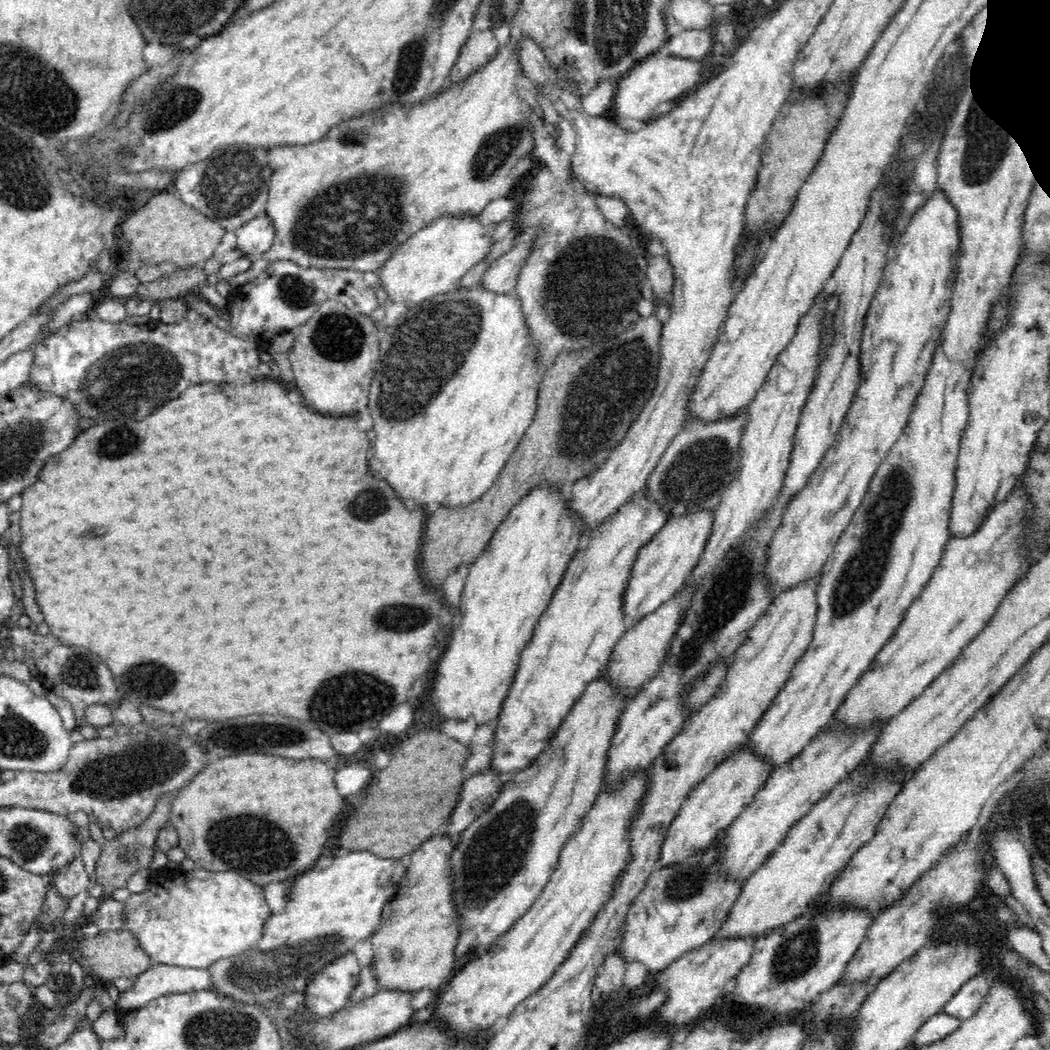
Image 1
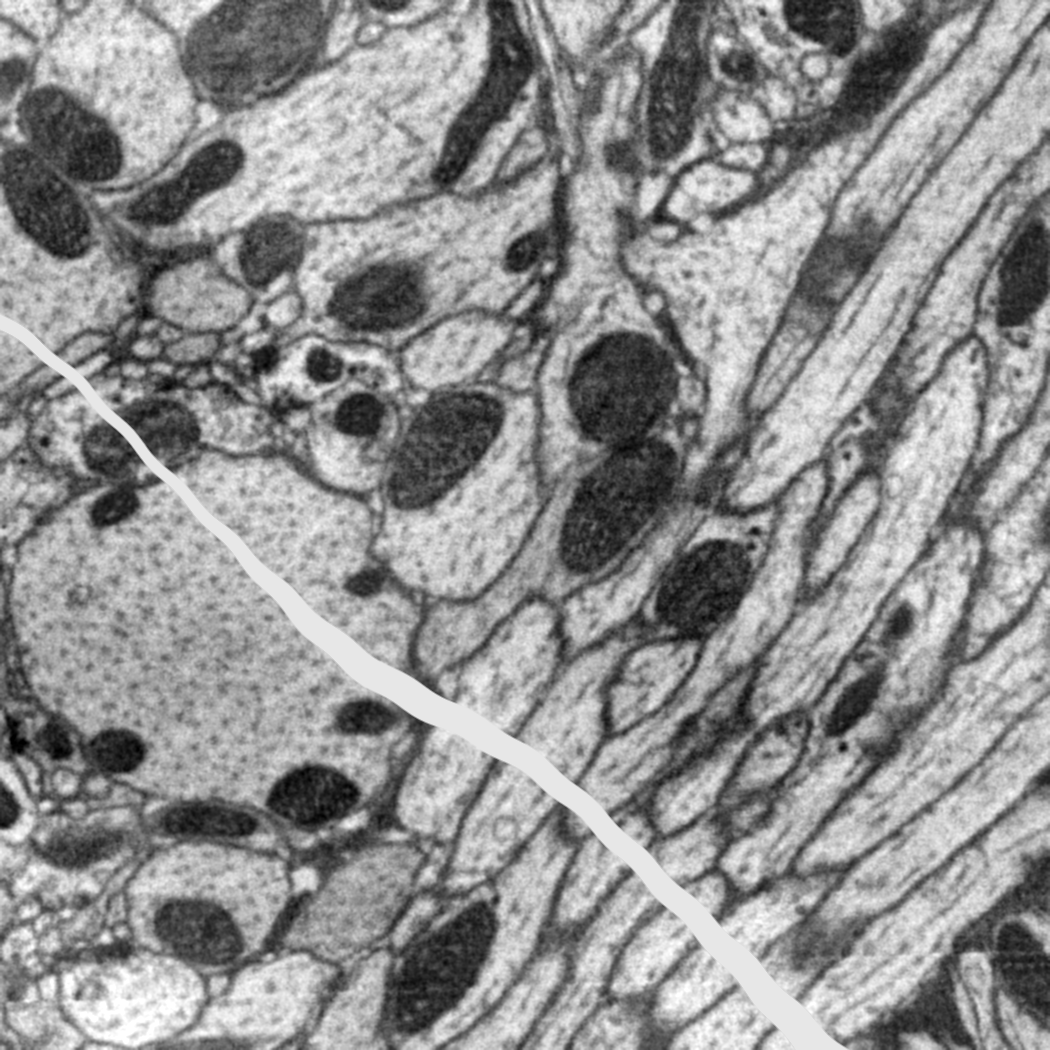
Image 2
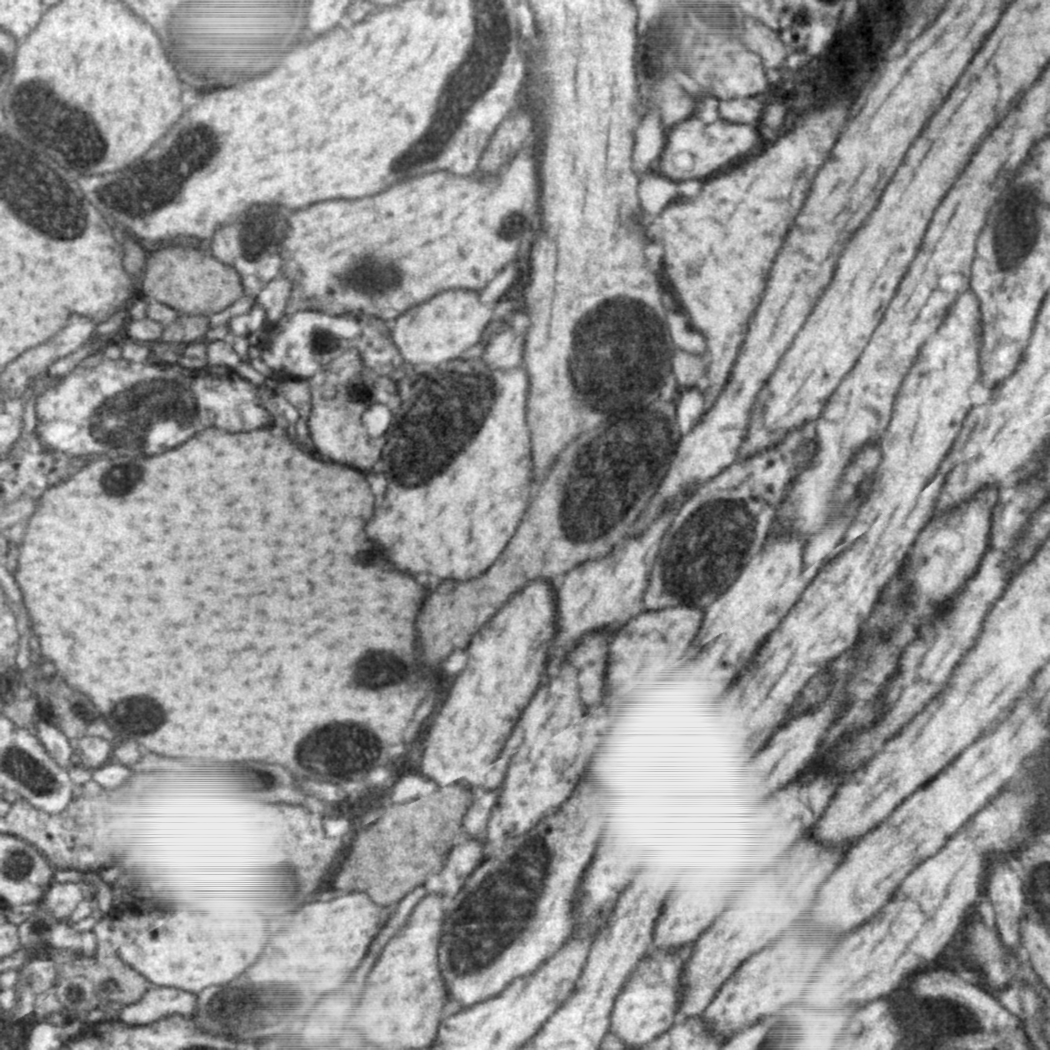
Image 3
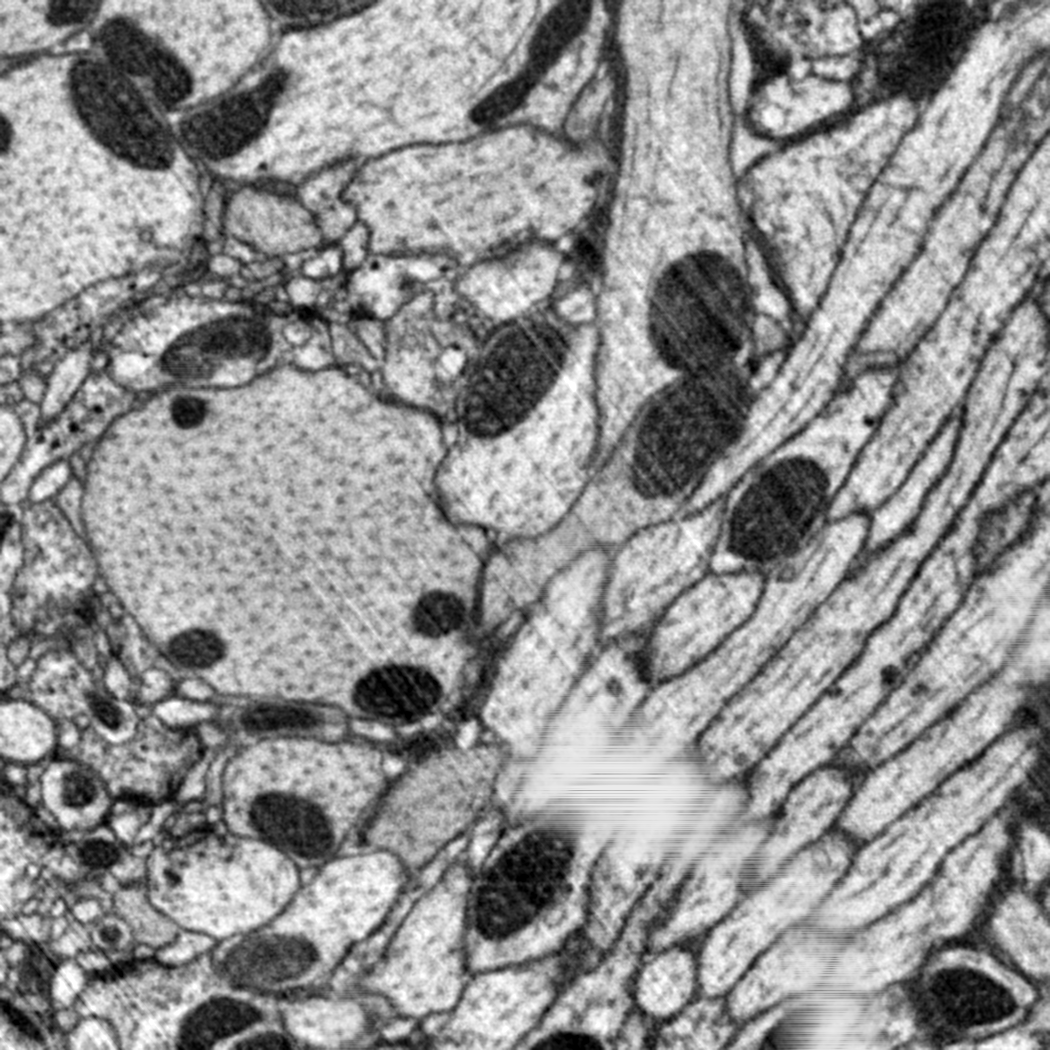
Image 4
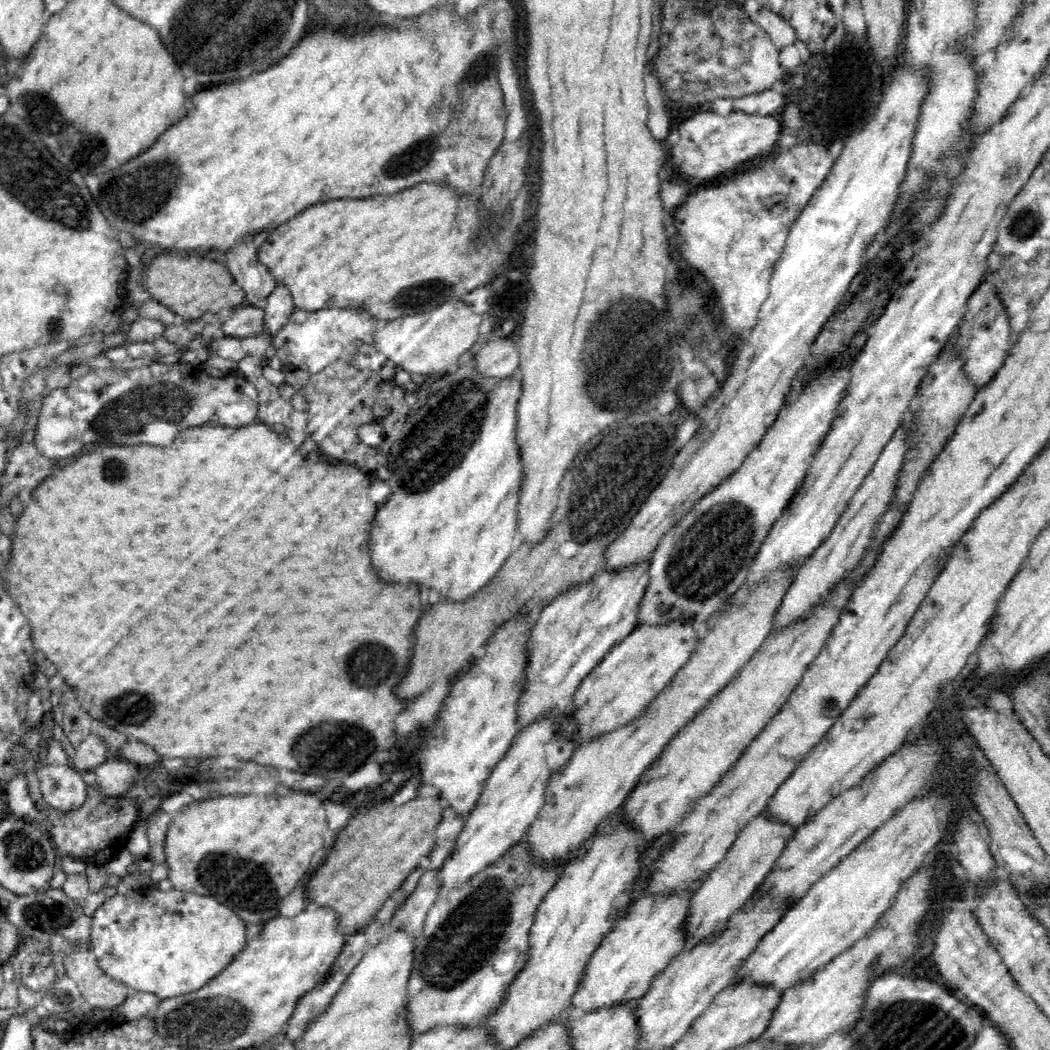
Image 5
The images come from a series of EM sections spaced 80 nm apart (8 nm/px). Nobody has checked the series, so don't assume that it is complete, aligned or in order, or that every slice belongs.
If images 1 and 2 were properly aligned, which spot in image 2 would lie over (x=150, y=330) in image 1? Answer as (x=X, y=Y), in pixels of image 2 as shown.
(x=173, y=389)

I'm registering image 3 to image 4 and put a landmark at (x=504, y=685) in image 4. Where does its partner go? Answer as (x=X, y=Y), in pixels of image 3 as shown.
(x=437, y=739)

